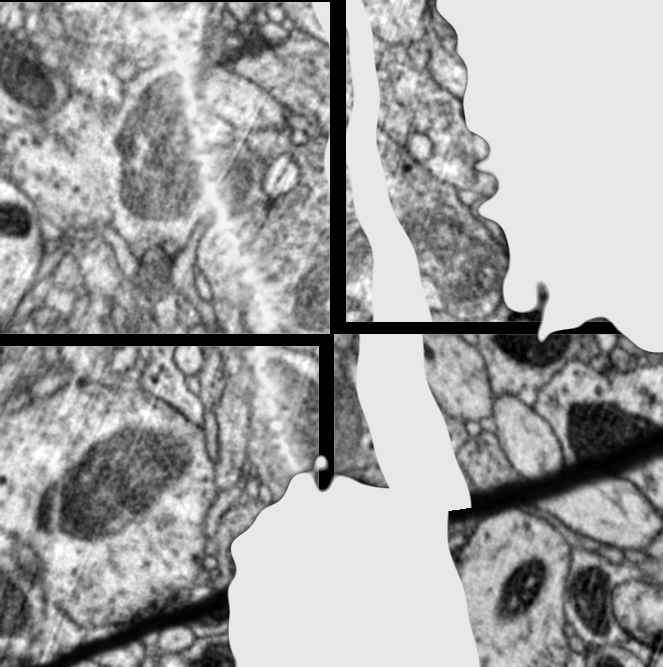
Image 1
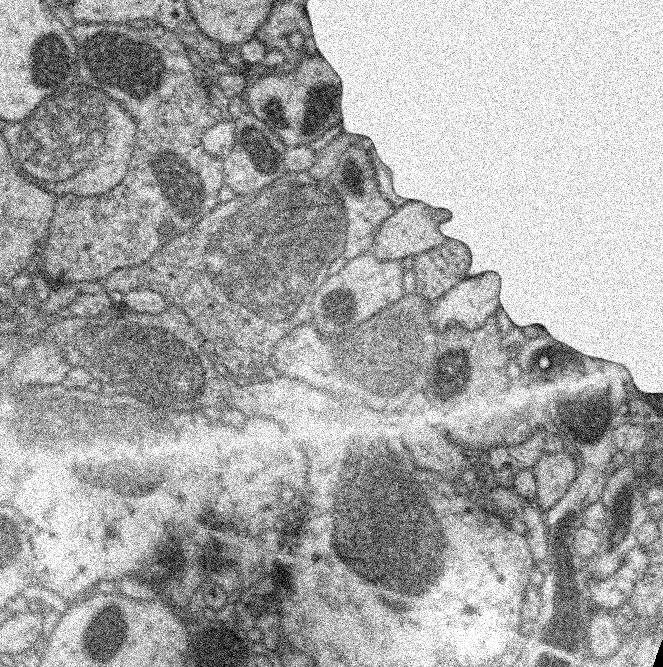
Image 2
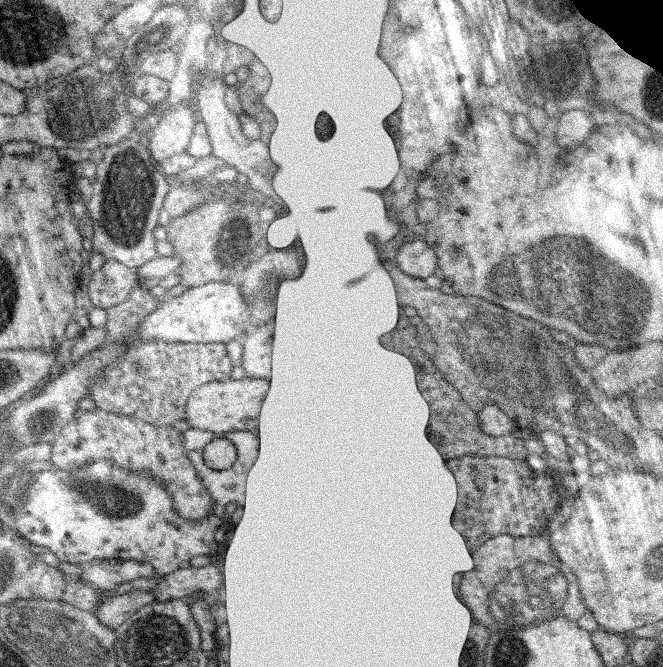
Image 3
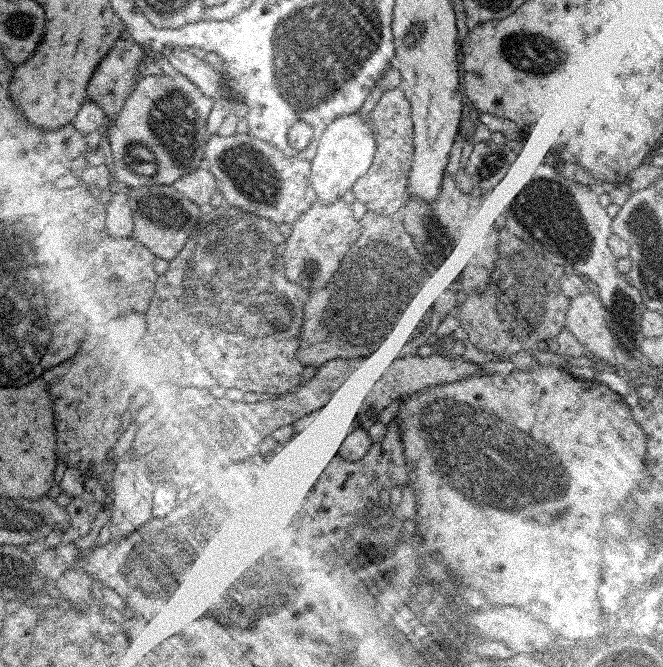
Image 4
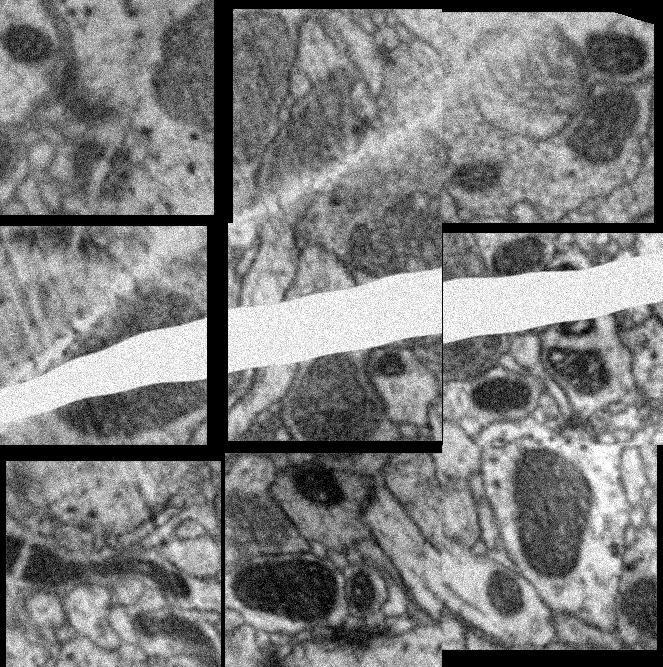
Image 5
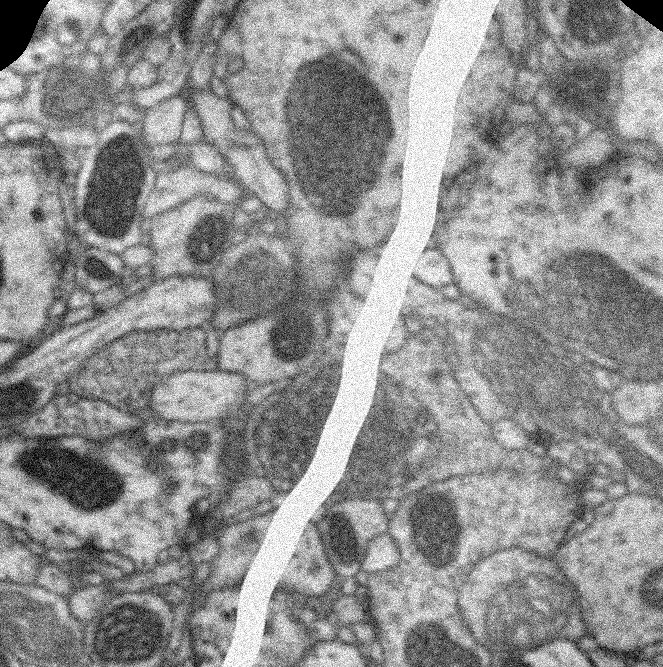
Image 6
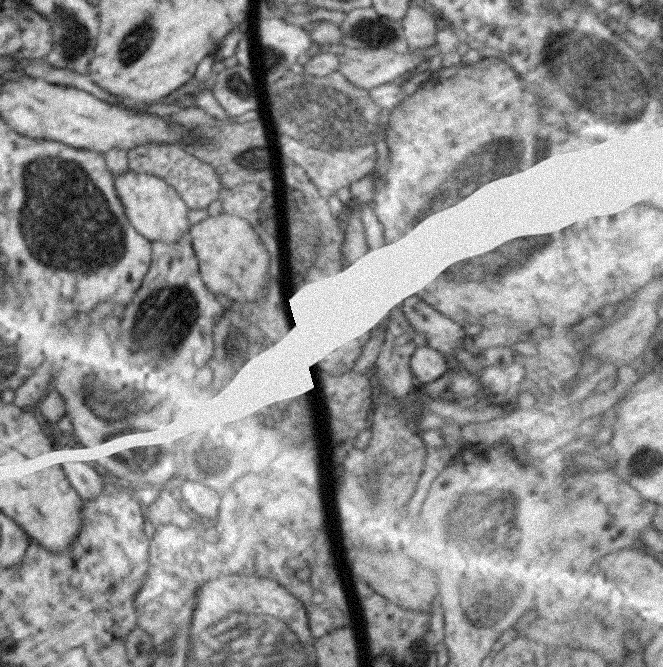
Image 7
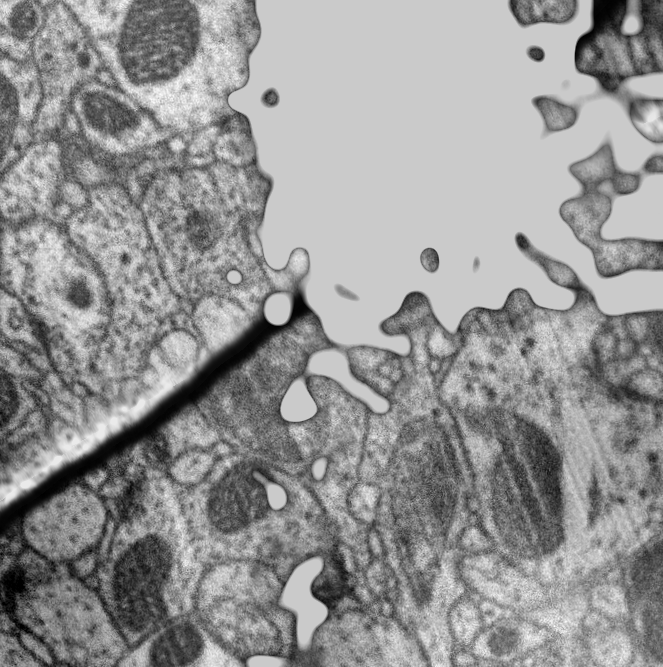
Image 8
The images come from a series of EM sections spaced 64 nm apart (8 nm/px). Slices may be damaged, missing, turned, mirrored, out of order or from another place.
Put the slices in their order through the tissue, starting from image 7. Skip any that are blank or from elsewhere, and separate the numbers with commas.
7, 1, 4, 5, 2, 6, 3, 8

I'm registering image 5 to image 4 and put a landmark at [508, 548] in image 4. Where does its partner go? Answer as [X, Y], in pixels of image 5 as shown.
[26, 311]

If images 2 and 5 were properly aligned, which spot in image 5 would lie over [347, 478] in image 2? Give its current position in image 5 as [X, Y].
[170, 297]

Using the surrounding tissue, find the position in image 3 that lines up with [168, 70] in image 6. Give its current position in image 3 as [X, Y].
[173, 82]

